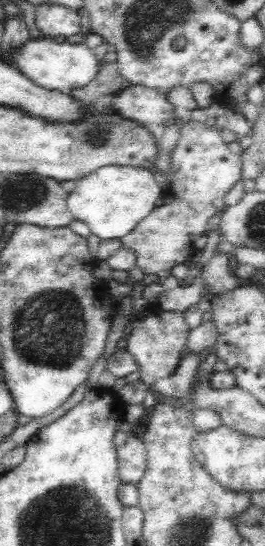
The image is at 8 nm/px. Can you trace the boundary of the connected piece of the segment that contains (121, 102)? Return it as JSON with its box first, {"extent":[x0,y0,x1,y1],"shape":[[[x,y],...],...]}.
{"extent":[111,83,174,129],"shape":[[[128,83],[111,94],[111,110],[139,124],[155,124],[159,129],[174,117],[174,106],[156,88]]]}

